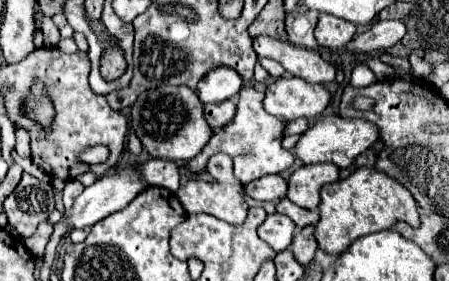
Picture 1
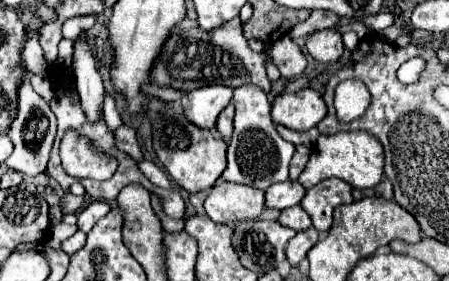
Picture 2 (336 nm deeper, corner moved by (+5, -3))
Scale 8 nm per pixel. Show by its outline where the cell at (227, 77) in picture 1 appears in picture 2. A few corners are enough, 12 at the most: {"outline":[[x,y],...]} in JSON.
{"outline":[[209,85],[183,93],[185,117],[213,129],[233,89]]}

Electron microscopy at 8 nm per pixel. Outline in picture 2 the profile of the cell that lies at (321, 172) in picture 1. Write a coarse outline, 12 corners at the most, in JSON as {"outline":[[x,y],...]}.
{"outline":[[325,179],[307,189],[301,207],[327,233],[333,209],[353,203],[349,183]]}

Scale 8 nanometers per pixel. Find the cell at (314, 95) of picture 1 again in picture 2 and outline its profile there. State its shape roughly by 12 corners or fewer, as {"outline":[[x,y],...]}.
{"outline":[[315,89],[281,93],[273,123],[293,131],[315,127],[327,113]]}

